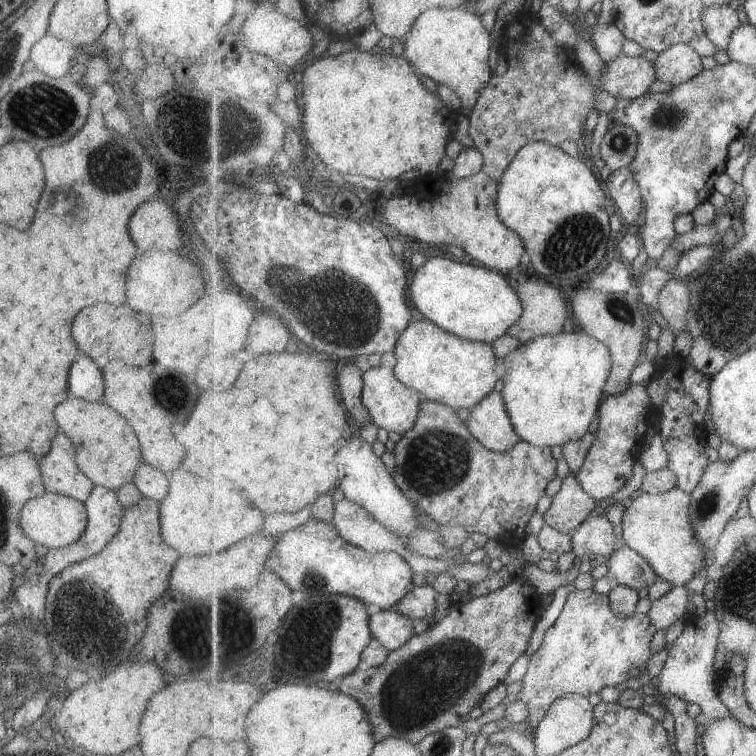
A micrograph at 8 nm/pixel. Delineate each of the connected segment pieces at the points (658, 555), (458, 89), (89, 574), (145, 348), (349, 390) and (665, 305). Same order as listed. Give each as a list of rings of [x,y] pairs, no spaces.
[[[675,486],[668,492],[655,495],[639,491],[633,496],[633,500],[632,504],[624,510],[622,516],[622,543],[629,546],[629,548],[633,548],[633,550],[637,550],[651,564],[660,579],[675,584],[675,587],[685,586],[705,566],[705,562],[703,562],[705,554],[703,554],[701,542],[695,538],[695,530],[693,530],[689,514],[692,496],[679,486]]]
[[[472,7],[468,10],[431,8],[417,18],[413,29],[405,37],[403,56],[415,66],[417,73],[454,91],[462,101],[462,116],[468,119],[492,80],[489,33],[480,14]]]
[[[142,497],[137,504],[124,508],[119,529],[103,550],[67,566],[49,580],[43,622],[53,664],[62,672],[68,669],[79,670],[90,676],[95,672],[106,673],[111,664],[114,667],[122,664],[121,660],[125,660],[139,638],[143,638],[147,610],[168,589],[169,572],[179,556],[160,536],[157,506],[157,501]]]
[[[95,304],[75,314],[71,336],[77,342],[78,350],[95,362],[119,360],[133,367],[143,367],[153,361],[153,332],[149,318],[125,305]]]
[[[344,362],[338,367],[336,385],[339,388],[344,407],[348,409],[357,423],[361,425],[367,425],[369,422],[374,423],[369,410],[365,408],[362,402],[364,374],[367,367],[354,362]]]
[[[671,279],[659,294],[659,312],[676,334],[685,331],[687,312],[691,306],[687,281]]]

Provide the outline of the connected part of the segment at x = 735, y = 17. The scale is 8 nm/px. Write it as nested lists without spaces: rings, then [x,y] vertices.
[[[711,4],[709,8],[705,8],[702,19],[706,33],[713,44],[726,52],[729,48],[731,34],[742,26],[739,22],[739,14],[728,4]]]

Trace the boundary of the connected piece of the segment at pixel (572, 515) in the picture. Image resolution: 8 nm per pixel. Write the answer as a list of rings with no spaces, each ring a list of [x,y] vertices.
[[[569,473],[562,482],[562,489],[552,498],[552,505],[546,511],[544,521],[546,525],[563,533],[574,534],[589,518],[589,514],[597,508],[596,499],[584,490],[575,475]]]

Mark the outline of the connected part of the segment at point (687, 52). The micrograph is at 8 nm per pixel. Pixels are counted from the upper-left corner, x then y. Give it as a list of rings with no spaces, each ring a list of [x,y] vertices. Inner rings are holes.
[[[689,44],[669,46],[654,63],[657,80],[673,87],[689,82],[703,72],[703,58]]]

